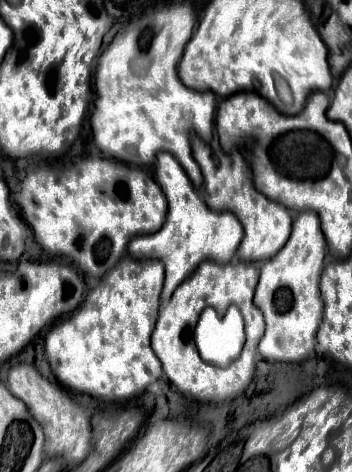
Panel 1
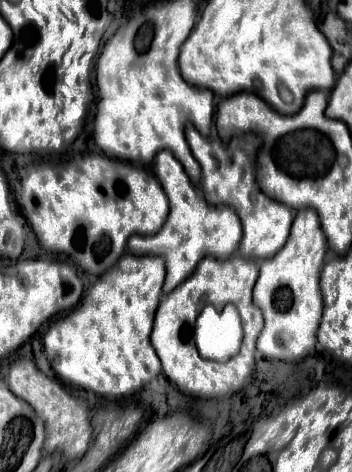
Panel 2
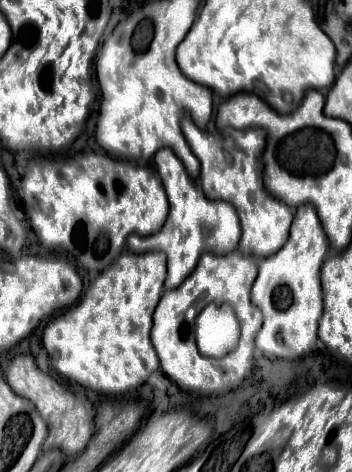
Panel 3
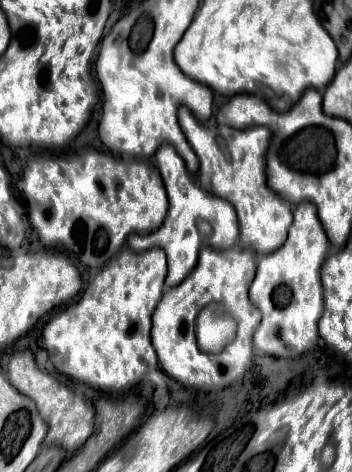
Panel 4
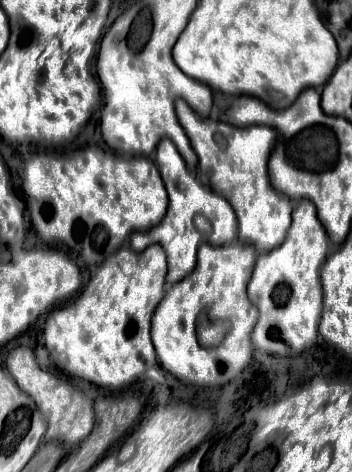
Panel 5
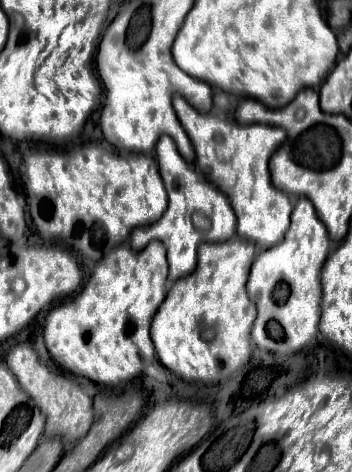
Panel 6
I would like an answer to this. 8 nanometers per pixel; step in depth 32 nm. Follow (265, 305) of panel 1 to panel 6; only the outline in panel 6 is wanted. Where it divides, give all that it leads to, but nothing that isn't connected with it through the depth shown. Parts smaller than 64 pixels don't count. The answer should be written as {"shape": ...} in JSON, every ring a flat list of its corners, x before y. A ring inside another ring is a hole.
{"shape":[[298,198,292,210,292,224,286,232,286,238,260,252,252,264,248,278,248,296,258,308,258,318,252,328,252,342,260,350,276,354,296,354,306,348,318,334,320,322,320,270,330,250,330,238,316,216,314,204,308,198],[276,322,282,328,282,336,274,338,268,332,268,324]]}

